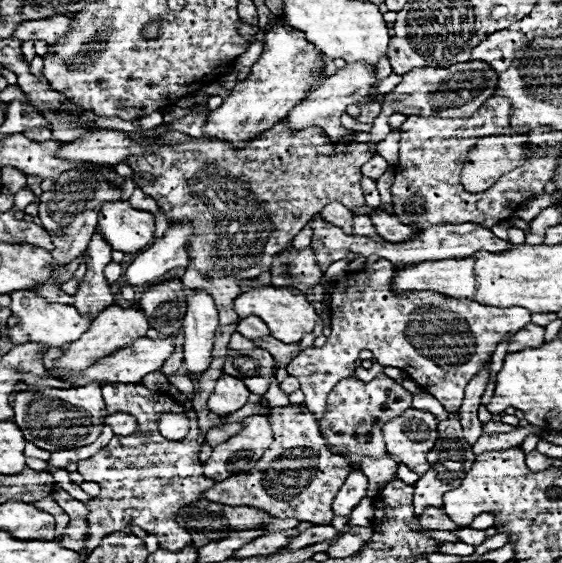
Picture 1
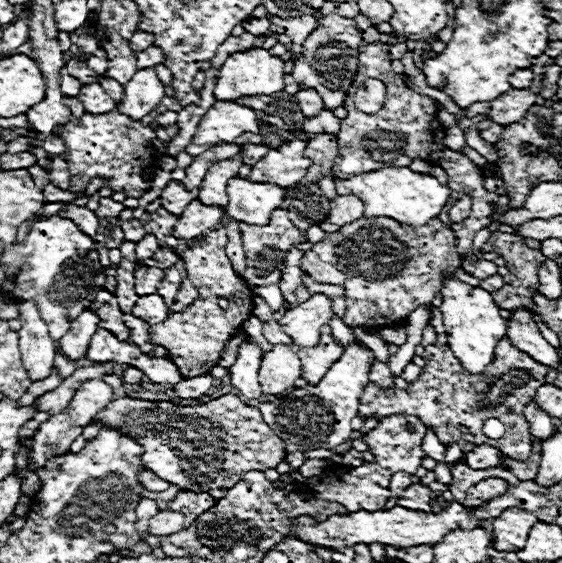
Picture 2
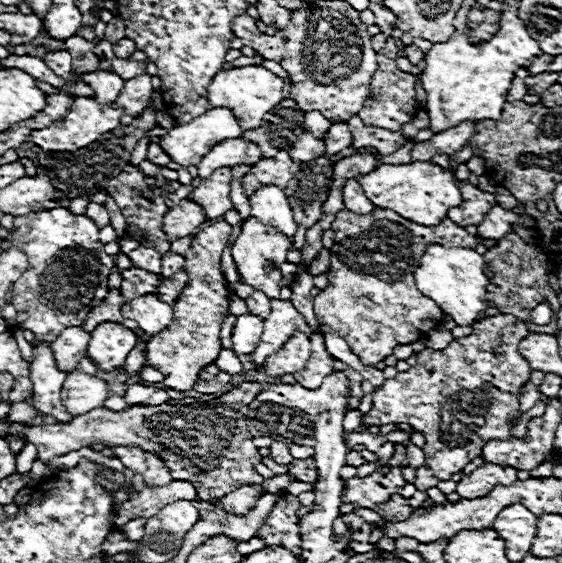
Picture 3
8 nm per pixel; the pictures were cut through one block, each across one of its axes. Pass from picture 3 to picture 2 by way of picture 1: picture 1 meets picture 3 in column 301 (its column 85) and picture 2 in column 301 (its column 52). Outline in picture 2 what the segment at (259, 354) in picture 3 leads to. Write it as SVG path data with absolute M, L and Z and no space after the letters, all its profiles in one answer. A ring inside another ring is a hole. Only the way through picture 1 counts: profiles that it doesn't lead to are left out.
M312 294L308 302L286 310L278 320L282 330L292 338L296 346L316 346L320 338L320 328L332 318L332 308L328 296Z

